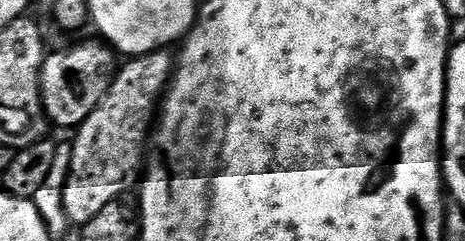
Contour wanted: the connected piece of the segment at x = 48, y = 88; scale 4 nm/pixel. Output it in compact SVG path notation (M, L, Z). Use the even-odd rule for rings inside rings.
M87 41L84 45L75 45L72 49L65 50L64 53L53 54L52 57L50 54L44 60L43 70L39 72L39 95L44 114L52 126L60 125L63 129L71 129L70 131L78 130L84 119L99 106L101 99L105 99L109 87L115 82L116 54L106 44L95 41Z

